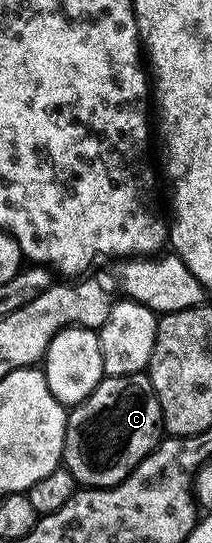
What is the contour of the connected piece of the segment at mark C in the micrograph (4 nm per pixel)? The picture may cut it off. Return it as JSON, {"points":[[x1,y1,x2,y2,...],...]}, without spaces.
{"points":[[149,374,106,375,98,382,94,392,67,414,62,463,72,473,75,484,83,488,115,487,138,468,140,461,147,459,158,448,163,438,162,410]]}

